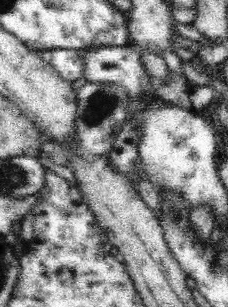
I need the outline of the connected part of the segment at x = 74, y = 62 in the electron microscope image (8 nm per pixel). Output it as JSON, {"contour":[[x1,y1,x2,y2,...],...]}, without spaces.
{"contour":[[47,49,37,50,38,57,51,65,57,74,67,82,75,82,82,78,84,71,83,50]]}

